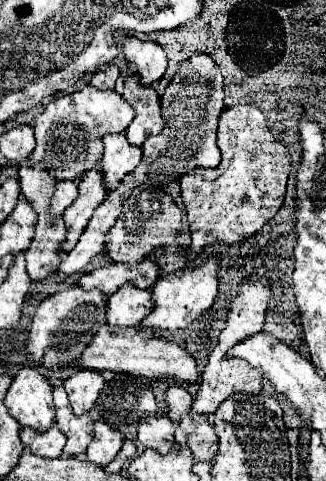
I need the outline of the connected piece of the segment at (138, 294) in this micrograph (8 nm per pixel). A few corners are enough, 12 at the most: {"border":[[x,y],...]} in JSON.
{"border":[[122,286],[108,296],[110,326],[140,326],[150,290]]}

